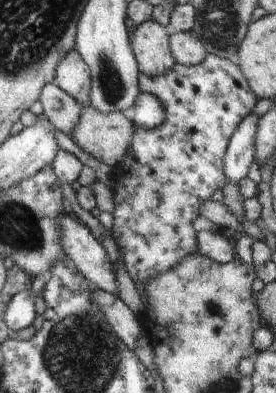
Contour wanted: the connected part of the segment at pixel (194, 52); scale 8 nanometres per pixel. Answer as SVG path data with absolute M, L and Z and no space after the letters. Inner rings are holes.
M192 30L170 35L169 48L175 62L181 65L195 66L207 58L205 47Z

